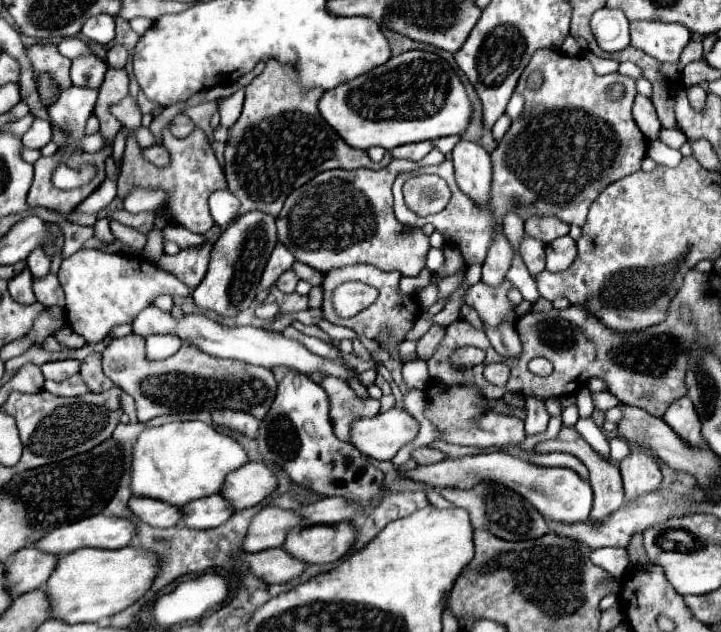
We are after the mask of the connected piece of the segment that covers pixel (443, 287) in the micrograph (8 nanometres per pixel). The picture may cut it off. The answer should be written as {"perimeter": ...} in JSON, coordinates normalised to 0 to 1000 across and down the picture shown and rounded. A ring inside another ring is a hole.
{"perimeter":[[[638,426],[638,429],[632,429],[630,435],[624,435],[624,438],[619,438],[619,441],[613,441],[610,448],[607,448],[607,457],[610,457],[610,467],[624,467],[624,464],[630,464],[638,451],[641,451],[641,445],[644,445],[644,435],[646,435],[646,426]]]}

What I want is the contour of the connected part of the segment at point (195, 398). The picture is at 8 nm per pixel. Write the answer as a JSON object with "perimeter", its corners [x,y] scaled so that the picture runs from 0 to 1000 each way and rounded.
{"perimeter":[[[189,527],[155,536],[155,543],[141,555],[141,584],[158,609],[169,612],[172,622],[183,625],[191,647],[191,663],[197,669],[236,653],[275,653],[300,647],[325,647],[363,663],[369,657],[369,641],[380,634],[383,603],[374,584],[344,578],[327,568],[302,568],[252,543],[252,549],[233,568],[202,571],[200,533]]]}

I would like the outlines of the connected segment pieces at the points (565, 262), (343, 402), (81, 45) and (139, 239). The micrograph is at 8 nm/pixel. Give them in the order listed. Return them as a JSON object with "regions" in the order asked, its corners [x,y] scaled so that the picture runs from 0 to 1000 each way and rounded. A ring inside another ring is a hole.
{"regions":[[[[791,372],[774,375],[763,388],[757,388],[757,426],[766,432],[785,429],[799,410],[799,384]]],[[[452,597],[447,603],[449,619],[455,622],[460,641],[458,641],[458,663],[460,663],[460,676],[469,695],[483,698],[483,685],[485,685],[485,666],[497,663],[497,660],[508,660],[508,657],[521,657],[527,650],[527,634],[521,631],[497,631],[483,606],[472,597]]],[[[108,59],[86,62],[86,65],[80,68],[80,81],[83,81],[89,90],[94,90],[97,97],[103,97],[103,93],[108,93],[108,90],[122,90],[122,87],[128,87],[128,78],[125,78],[114,62],[108,62]]],[[[153,350],[153,362],[155,362],[155,369],[158,369],[161,378],[172,381],[183,394],[197,394],[202,388],[202,381],[205,381],[205,372],[202,369],[194,369],[186,359],[175,359],[175,356],[164,353],[164,350]]]]}

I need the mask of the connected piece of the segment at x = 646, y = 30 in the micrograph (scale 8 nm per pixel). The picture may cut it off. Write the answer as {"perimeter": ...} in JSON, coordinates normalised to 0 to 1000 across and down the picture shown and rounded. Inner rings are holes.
{"perimeter":[[[874,33],[874,71],[913,97],[940,97],[940,87],[957,59],[960,52],[940,36]]]}

